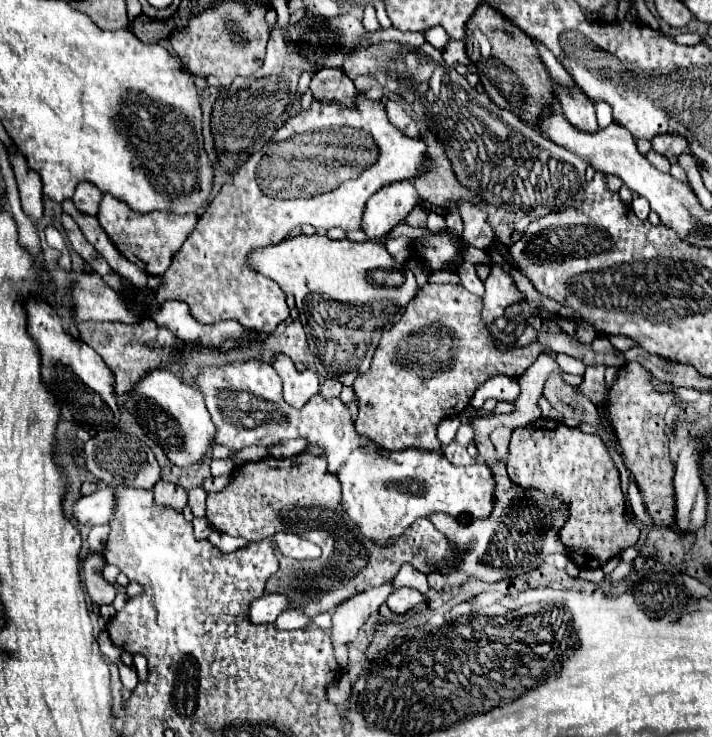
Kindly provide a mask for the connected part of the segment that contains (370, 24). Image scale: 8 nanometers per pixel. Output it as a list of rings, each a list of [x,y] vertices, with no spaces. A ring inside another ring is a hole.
[[[365,6],[365,16],[363,16],[363,26],[367,32],[377,32],[381,30],[381,24],[375,16],[375,8],[373,6]]]

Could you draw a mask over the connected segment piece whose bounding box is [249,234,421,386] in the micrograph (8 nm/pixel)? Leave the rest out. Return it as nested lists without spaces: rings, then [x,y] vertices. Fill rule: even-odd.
[[[301,234],[251,252],[249,264],[275,280],[283,292],[295,296],[309,350],[323,364],[321,374],[345,386],[351,386],[355,376],[369,368],[383,332],[399,320],[397,312],[403,316],[407,304],[421,290],[413,272],[395,262],[379,240],[351,242]]]

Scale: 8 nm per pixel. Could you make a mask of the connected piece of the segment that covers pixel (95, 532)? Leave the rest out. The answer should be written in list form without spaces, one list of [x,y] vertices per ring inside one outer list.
[[[105,524],[105,526],[93,526],[91,528],[91,534],[89,534],[89,548],[95,552],[95,550],[99,550],[101,546],[103,546],[103,542],[107,540],[107,534],[109,534],[109,524]]]

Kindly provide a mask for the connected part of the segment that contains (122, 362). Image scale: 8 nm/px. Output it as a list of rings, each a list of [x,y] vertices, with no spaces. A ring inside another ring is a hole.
[[[143,318],[139,324],[123,324],[123,322],[81,322],[79,326],[81,340],[89,340],[89,346],[103,358],[103,362],[115,374],[115,392],[119,396],[131,392],[139,380],[143,380],[143,372],[151,372],[151,368],[167,368],[175,362],[173,354],[187,350],[189,346],[201,348],[199,342],[183,342],[171,334],[165,326],[159,326],[151,318]]]

